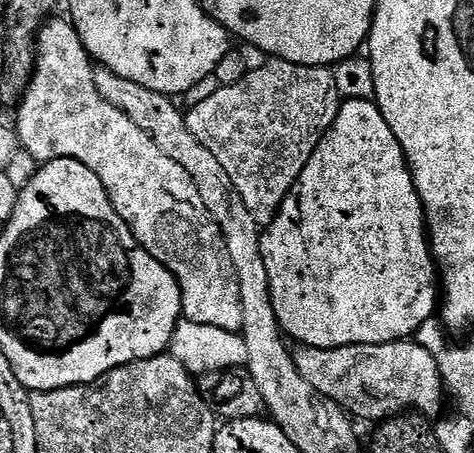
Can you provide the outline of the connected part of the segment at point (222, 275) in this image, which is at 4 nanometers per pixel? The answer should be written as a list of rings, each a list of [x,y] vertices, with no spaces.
[[[58,17],[43,22],[38,32],[38,58],[34,64],[34,75],[17,107],[16,129],[21,149],[31,153],[39,164],[57,158],[75,158],[80,164],[92,168],[92,172],[100,176],[100,184],[104,184],[112,208],[116,208],[139,244],[157,262],[164,264],[164,268],[168,268],[168,272],[172,272],[177,280],[182,293],[182,318],[192,324],[241,331],[244,308],[240,302],[240,284],[236,280],[224,236],[212,220],[208,208],[204,208],[204,200],[200,200],[200,192],[192,176],[188,176],[188,172],[184,172],[176,160],[164,156],[144,128],[136,128],[136,124],[132,124],[132,120],[128,120],[120,108],[108,104],[108,100],[100,96],[94,79],[95,63],[82,47],[74,23],[65,17]]]

